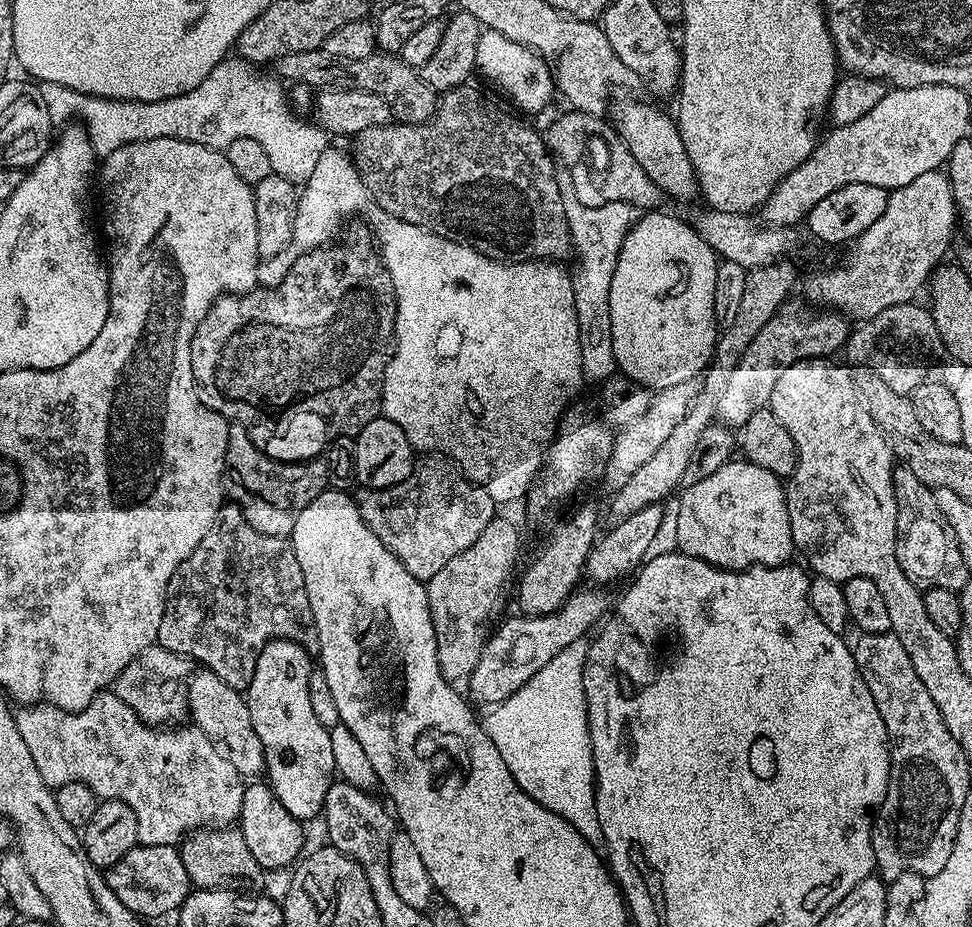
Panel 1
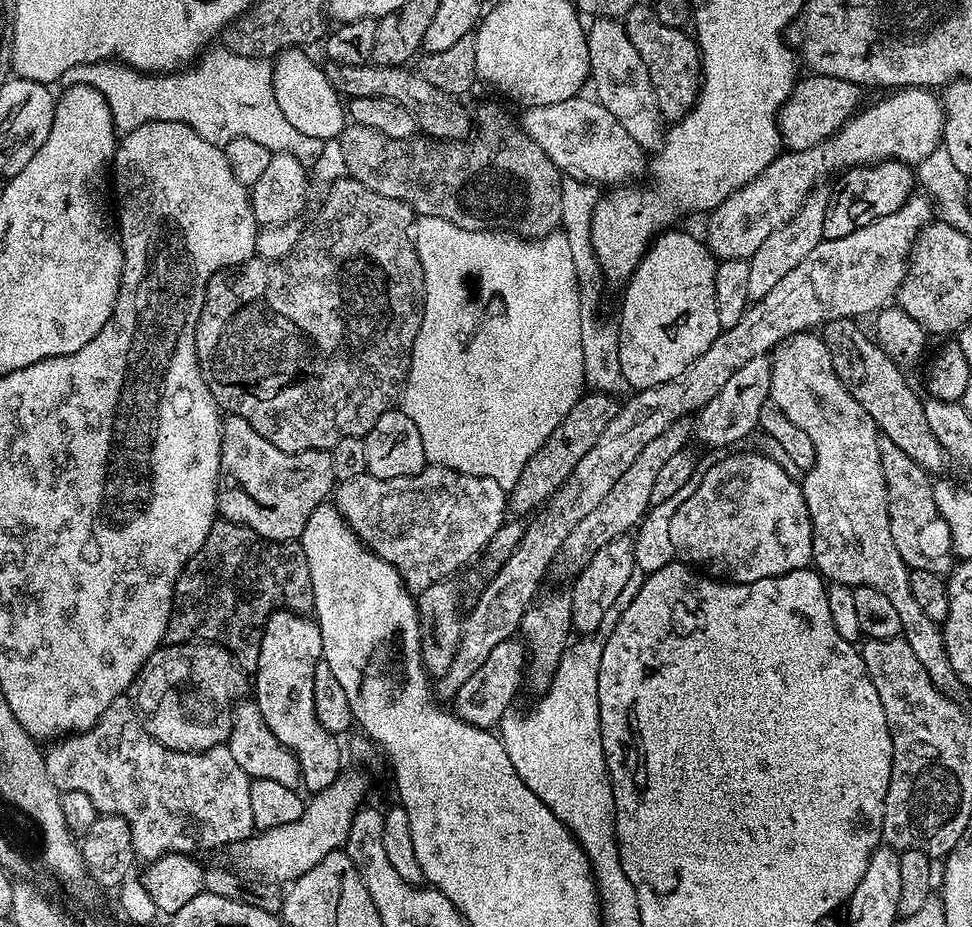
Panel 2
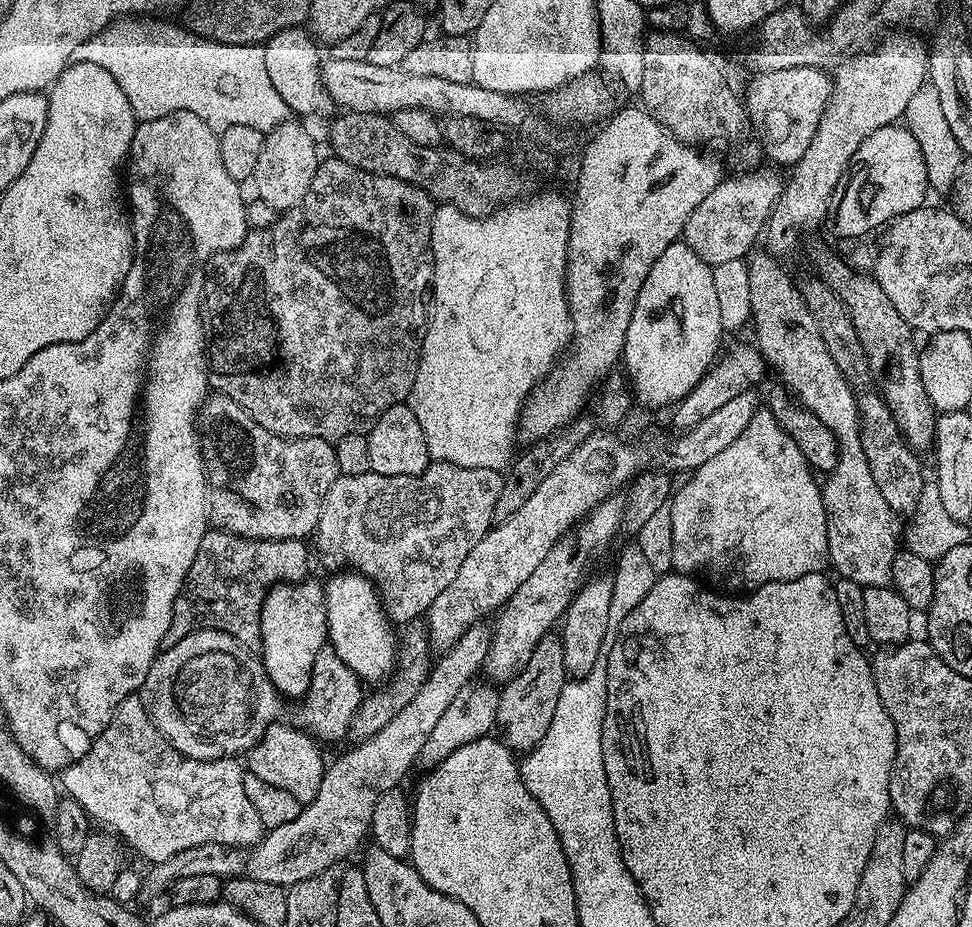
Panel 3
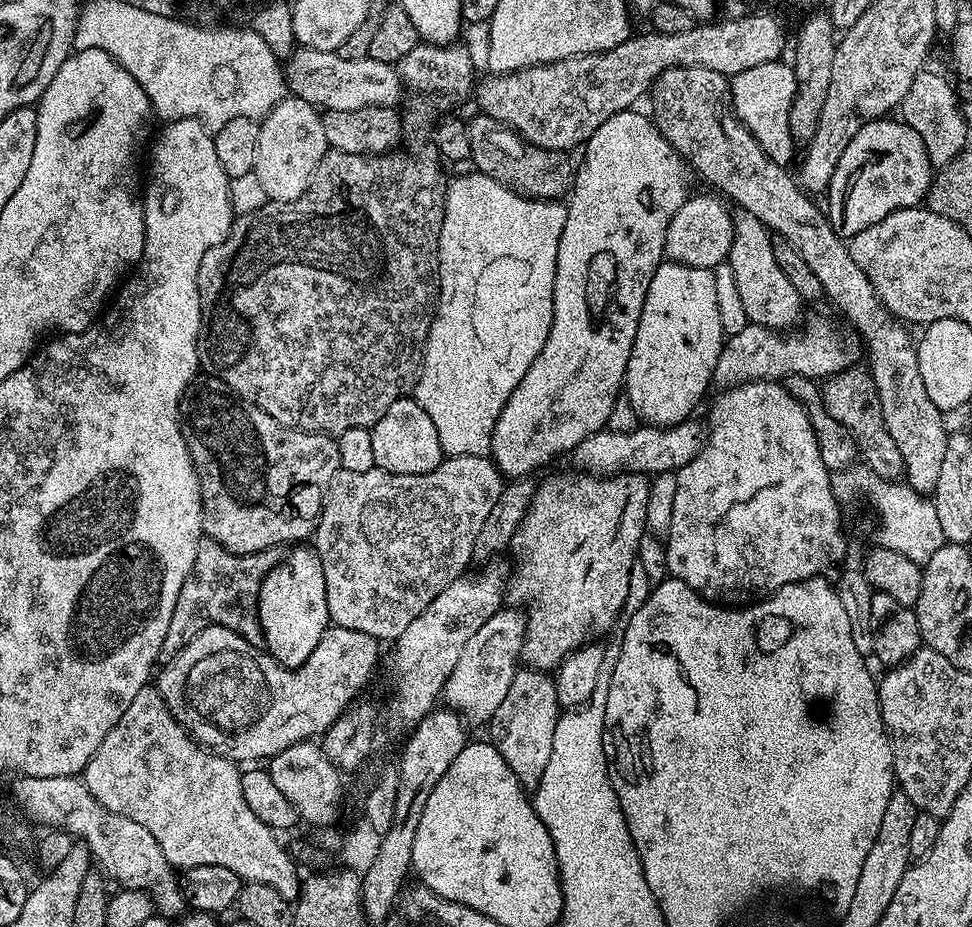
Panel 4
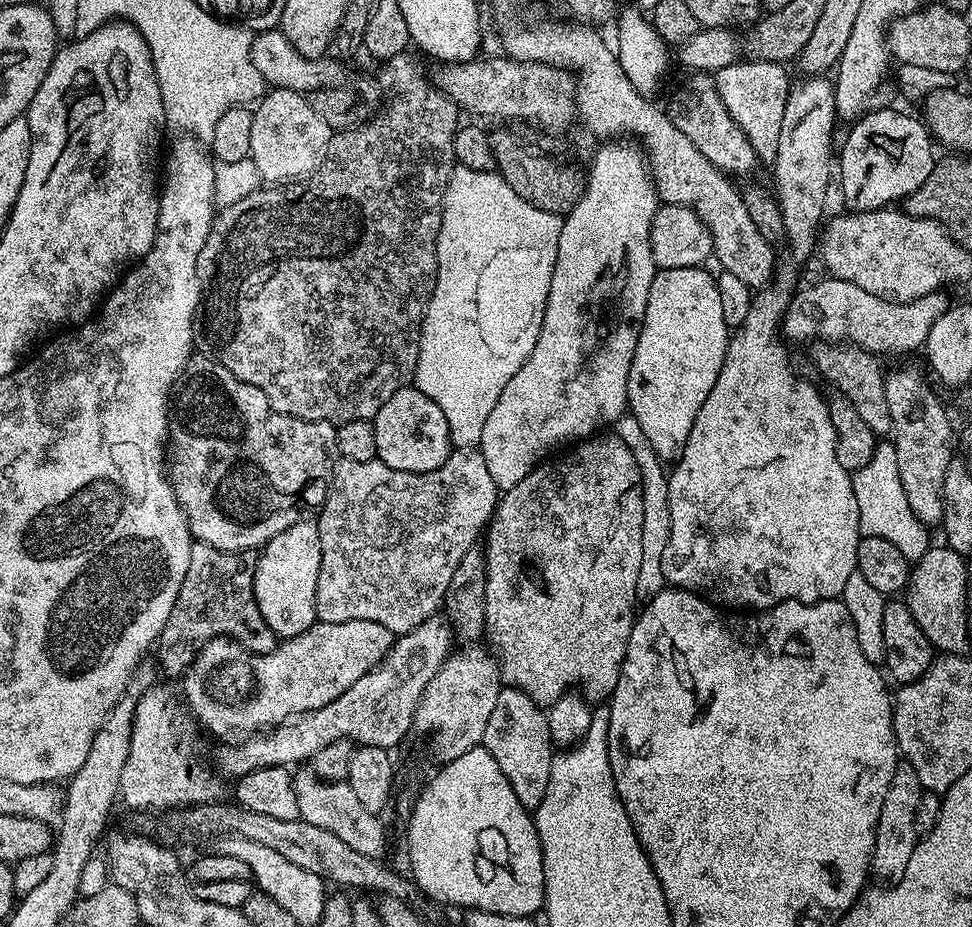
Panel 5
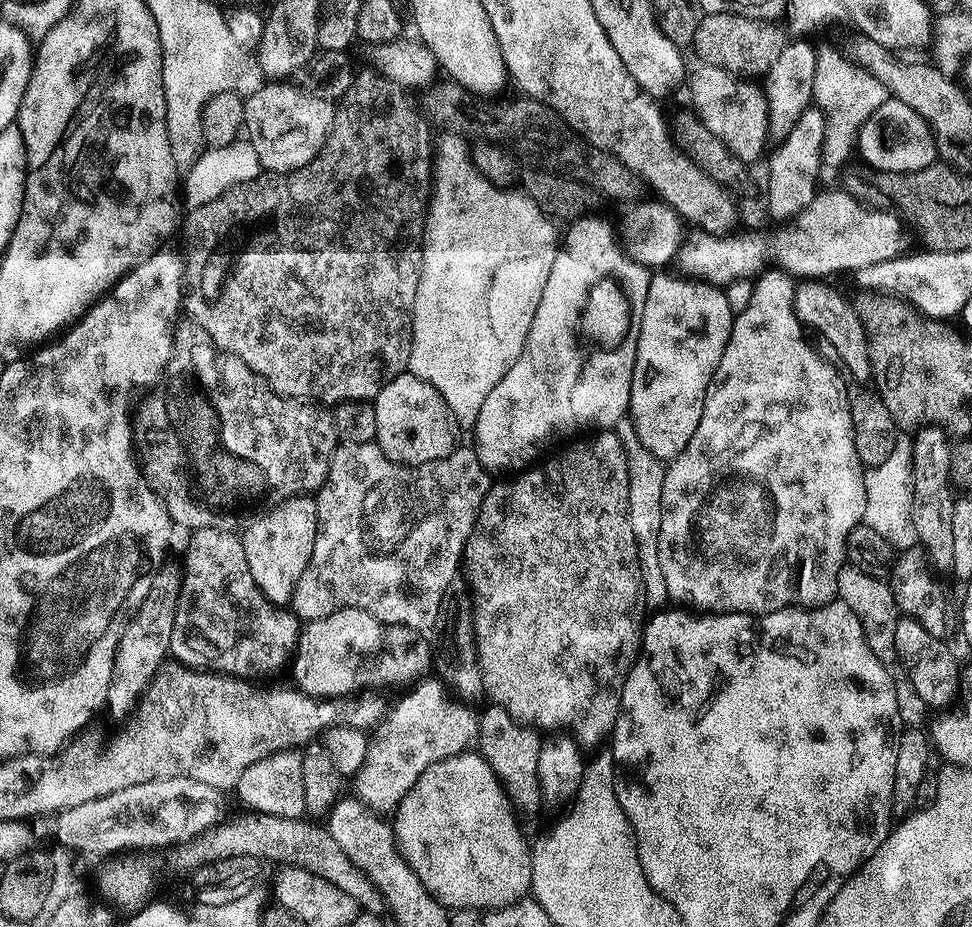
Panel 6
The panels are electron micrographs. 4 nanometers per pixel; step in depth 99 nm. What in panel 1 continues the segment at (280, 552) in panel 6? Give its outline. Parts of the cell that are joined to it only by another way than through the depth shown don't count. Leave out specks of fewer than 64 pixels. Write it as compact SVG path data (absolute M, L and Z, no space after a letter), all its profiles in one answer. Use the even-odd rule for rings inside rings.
M272 640L262 654L258 654L254 678L250 678L250 686L246 689L250 722L254 722L254 734L258 734L258 742L262 742L264 751L266 783L278 802L301 822L309 822L315 816L317 819L323 813L324 799L337 775L331 734L322 722L318 722L318 714L314 714L314 706L310 706L310 674L314 670L314 660L308 656L311 656L309 649L301 644L292 640Z

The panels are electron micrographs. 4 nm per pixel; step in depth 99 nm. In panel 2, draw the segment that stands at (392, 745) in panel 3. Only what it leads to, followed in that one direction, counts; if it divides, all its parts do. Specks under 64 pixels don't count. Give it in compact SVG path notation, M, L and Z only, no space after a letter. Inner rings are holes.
M913 194L901 208L894 210L894 214L886 214L886 218L878 218L874 222L870 222L870 226L862 226L862 230L854 230L854 234L846 234L846 238L834 238L833 240L826 238L818 246L814 246L814 250L810 250L810 254L806 254L806 258L802 258L802 262L798 262L798 266L794 266L794 270L790 270L790 274L786 274L786 278L782 278L782 282L778 282L778 286L774 286L774 290L770 290L770 294L751 303L736 326L723 329L720 336L714 338L710 350L706 350L706 354L702 354L691 366L684 369L682 374L678 374L678 378L653 388L639 389L632 394L628 401L623 401L618 414L610 422L610 426L606 426L606 430L602 430L602 438L598 438L598 442L588 451L586 458L582 458L582 462L578 462L578 466L574 466L568 481L547 501L543 510L535 517L537 520L532 528L530 526L525 531L510 558L497 572L491 575L490 579L492 580L481 592L470 612L465 613L461 621L457 653L454 654L454 659L450 662L450 669L446 670L446 674L435 679L435 695L441 701L451 701L458 694L458 690L462 690L463 683L478 671L497 644L502 644L519 633L522 614L526 614L528 605L541 591L540 583L544 580L544 574L547 570L549 572L557 553L560 552L562 542L570 535L570 530L574 530L574 526L578 526L578 522L582 522L582 518L586 518L586 514L590 514L590 510L594 510L598 506L598 502L602 502L602 498L606 498L606 494L614 486L614 482L618 482L618 478L622 478L622 474L626 474L626 470L630 470L630 464L634 462L634 458L638 458L638 454L642 454L642 450L650 442L654 442L654 438L658 438L658 434L662 434L676 420L699 413L704 404L710 402L710 398L714 398L714 394L718 394L718 390L722 390L722 386L726 386L726 382L730 382L731 376L738 374L738 370L742 370L742 366L746 366L746 362L759 356L768 356L776 345L787 336L792 336L795 332L819 329L821 326L829 324L831 320L856 320L861 318L860 316L868 315L871 317L881 308L891 305L897 299L904 275L908 273L908 262L912 254L912 246L916 243L916 237L920 235L920 231L926 225L933 223L933 220L934 205L932 201L927 195ZM348 770L341 771L340 776L333 784L326 786L326 790L315 793L311 797L312 800L309 799L305 803L302 818L298 818L294 822L288 822L286 826L276 826L257 831L255 834L246 837L245 840L227 845L227 867L241 874L247 874L249 877L269 882L291 882L296 880L302 874L306 874L306 870L318 866L318 862L322 862L322 858L326 858L326 854L341 851L347 845L350 826L354 822L356 813L360 811L365 803L364 791L367 788L367 782L358 773L348 772Z

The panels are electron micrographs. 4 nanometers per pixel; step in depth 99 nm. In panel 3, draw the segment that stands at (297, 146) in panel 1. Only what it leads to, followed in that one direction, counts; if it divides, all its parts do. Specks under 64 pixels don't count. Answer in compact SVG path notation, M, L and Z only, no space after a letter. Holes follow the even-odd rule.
M117 18L107 24L98 34L94 34L78 50L74 50L71 58L73 64L93 64L102 66L102 70L110 70L122 86L122 94L130 102L137 121L153 120L171 112L189 112L198 114L206 126L210 126L217 134L230 126L254 126L254 130L262 130L265 134L289 119L289 108L270 82L269 71L266 70L266 54L259 44L250 46L230 46L219 44L213 40L201 40L193 36L183 27L168 24L154 24L150 18Z

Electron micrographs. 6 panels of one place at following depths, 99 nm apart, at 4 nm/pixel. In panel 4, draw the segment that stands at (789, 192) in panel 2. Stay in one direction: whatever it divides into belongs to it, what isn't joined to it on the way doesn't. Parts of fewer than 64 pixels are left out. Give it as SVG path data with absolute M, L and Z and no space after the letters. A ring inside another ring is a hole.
M689 195L688 200L678 210L678 214L670 218L670 226L666 230L664 254L671 263L716 269L727 261L736 229L734 216L733 213L728 213L729 205L719 195L711 195Z

